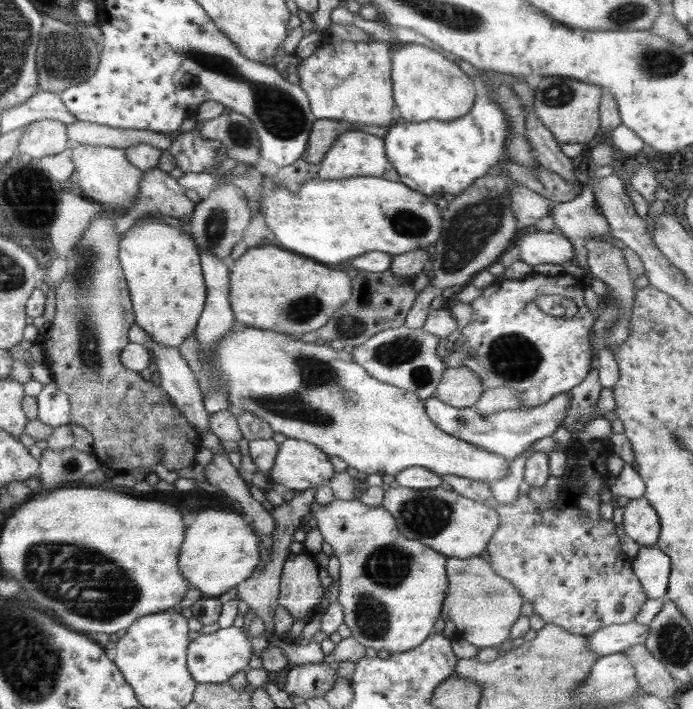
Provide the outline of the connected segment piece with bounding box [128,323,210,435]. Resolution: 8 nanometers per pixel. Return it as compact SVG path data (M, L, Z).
M136 323L132 324L130 330L128 330L129 342L133 342L139 345L152 347L156 364L158 364L158 374L160 374L160 387L171 398L171 401L176 405L176 408L180 410L182 416L188 419L188 422L195 428L198 435L201 435L209 430L209 415L206 412L203 403L203 392L199 387L199 380L195 375L195 372L190 368L190 365L186 362L186 359L180 354L179 347L174 346L162 346L152 340L152 337L140 328Z

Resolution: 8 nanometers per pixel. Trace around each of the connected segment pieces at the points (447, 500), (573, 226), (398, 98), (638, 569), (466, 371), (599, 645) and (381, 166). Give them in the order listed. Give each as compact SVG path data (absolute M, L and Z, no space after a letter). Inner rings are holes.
M400 485L390 488L384 493L382 506L394 517L400 534L452 558L472 558L482 554L500 522L499 514L491 506L441 486L424 490Z
M586 184L574 200L552 204L551 217L564 237L572 241L578 238L585 240L610 237L611 229L608 220L600 208L596 209L595 201L590 184Z
M405 43L396 52L391 51L391 61L393 99L400 110L401 121L424 122L434 119L450 122L468 114L474 106L479 86L454 61L446 59L442 52L416 43Z
M641 546L634 564L634 574L639 578L647 598L665 599L671 571L670 557L656 546Z
M466 365L444 369L434 396L456 408L474 407L485 390L477 374Z
M632 621L622 624L610 624L600 627L588 638L588 648L592 654L599 658L608 654L624 653L626 649L636 645L646 643L650 626L640 626Z
M352 129L341 134L334 145L330 147L319 165L317 177L320 179L344 179L358 176L372 176L384 178L392 182L400 182L400 176L392 167L388 157L383 138L368 132Z

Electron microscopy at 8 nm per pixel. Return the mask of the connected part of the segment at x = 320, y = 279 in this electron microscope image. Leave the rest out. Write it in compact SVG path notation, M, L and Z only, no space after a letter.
M278 245L249 248L236 260L230 261L228 302L239 326L276 331L282 334L307 334L322 328L339 308L350 301L351 278L346 267L326 266L304 255L293 253Z

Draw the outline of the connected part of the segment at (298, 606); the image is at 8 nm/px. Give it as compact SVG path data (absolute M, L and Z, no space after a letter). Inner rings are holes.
M307 552L290 553L279 580L279 604L300 620L312 616L325 594L318 579L318 564Z

